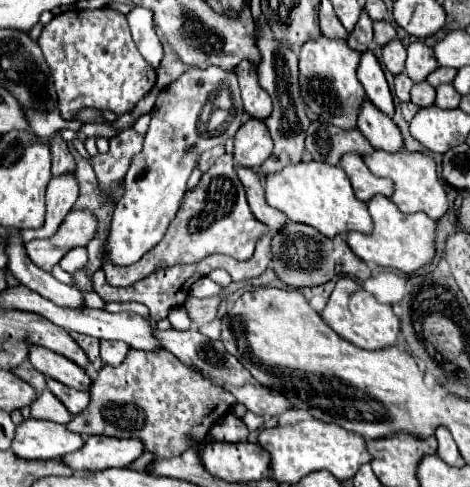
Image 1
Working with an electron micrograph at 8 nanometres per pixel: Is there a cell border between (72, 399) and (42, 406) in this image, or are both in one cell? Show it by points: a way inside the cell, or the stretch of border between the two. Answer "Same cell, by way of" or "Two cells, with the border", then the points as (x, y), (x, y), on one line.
Two cells, with the border (47, 389), (68, 408), (69, 413), (73, 417)

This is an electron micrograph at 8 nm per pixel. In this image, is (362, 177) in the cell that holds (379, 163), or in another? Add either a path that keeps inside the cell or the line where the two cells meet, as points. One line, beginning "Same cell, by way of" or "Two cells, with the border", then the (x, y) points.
Two cells, with the border (362, 156), (364, 162), (370, 167), (370, 170), (376, 176), (389, 178), (389, 181), (393, 182), (393, 192), (390, 197)

